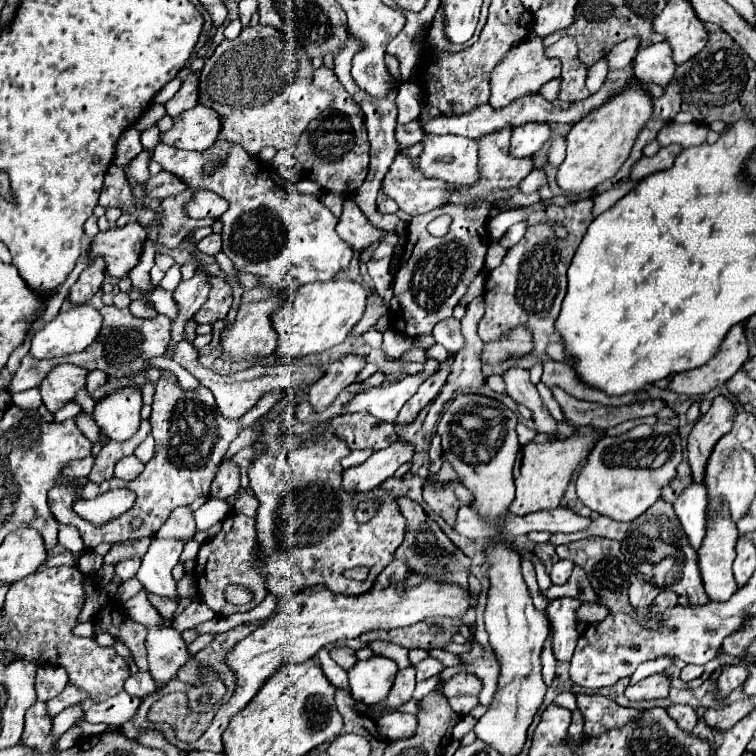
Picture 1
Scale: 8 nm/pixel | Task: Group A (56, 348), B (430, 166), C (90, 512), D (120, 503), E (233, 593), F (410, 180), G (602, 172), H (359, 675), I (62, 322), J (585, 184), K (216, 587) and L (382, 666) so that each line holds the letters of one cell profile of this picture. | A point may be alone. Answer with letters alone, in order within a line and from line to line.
A I
B
C D
E
F
G J
H L
K

